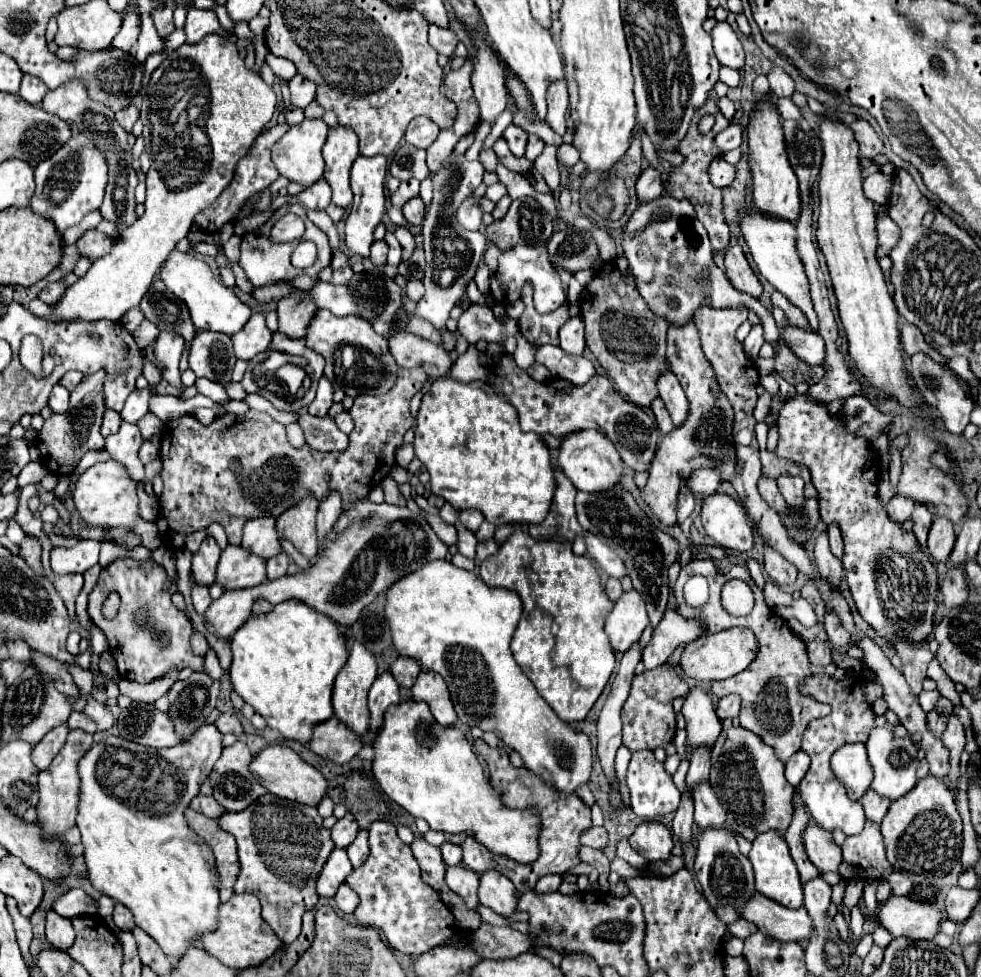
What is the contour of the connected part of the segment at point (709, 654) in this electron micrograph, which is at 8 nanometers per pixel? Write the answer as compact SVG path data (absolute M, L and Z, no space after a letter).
M731 627L727 631L721 633L709 633L693 643L689 643L681 655L681 669L687 677L695 679L695 681L721 681L727 677L733 677L737 673L741 673L743 669L747 669L753 659L759 653L759 643L757 637L745 629L745 627Z

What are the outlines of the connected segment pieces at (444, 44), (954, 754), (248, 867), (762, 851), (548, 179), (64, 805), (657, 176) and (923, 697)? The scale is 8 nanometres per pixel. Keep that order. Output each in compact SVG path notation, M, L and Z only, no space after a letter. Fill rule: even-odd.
M431 23L429 25L429 43L431 43L431 47L437 53L441 53L441 55L445 55L445 57L451 59L455 47L459 43L459 39L457 39L457 35L455 35L453 29L441 29L441 27L437 27L437 25Z
M951 713L949 721L947 721L947 729L943 733L943 741L951 751L951 773L949 773L949 783L951 789L957 791L957 781L959 781L959 755L965 747L965 727L959 721L959 717L955 713Z
M267 793L245 811L225 813L219 825L235 835L239 845L241 873L235 883L235 893L255 893L263 907L263 919L285 943L293 943L301 933L303 913L315 909L319 901L315 881L335 849L317 807Z
M761 833L761 837L757 837L753 841L749 861L753 863L753 869L755 869L755 889L761 895L765 895L789 909L799 909L803 905L799 873L797 873L797 867L789 855L789 847L783 837L777 837L777 833Z
M545 146L543 153L537 157L535 161L537 171L543 175L549 193L555 193L555 189L559 187L559 163L557 163L557 147Z
M71 729L63 749L57 753L57 757L53 759L49 769L39 773L41 801L37 805L37 817L39 817L39 825L49 835L65 835L67 829L75 825L77 799L79 799L79 783L81 783L79 773L77 773L77 763L91 749L91 745L93 745L93 735L89 735L89 733L81 731L81 729Z
M647 167L637 179L637 197L639 201L653 201L663 195L661 173L655 167Z
M921 691L919 693L919 703L925 713L929 713L933 709L933 705L937 703L937 697L939 697L939 691Z

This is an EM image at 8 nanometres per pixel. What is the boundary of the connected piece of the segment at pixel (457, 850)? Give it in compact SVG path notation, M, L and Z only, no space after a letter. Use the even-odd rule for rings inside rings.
M443 843L441 855L443 855L443 861L445 861L447 867L453 867L453 865L459 865L461 863L461 847L459 845Z

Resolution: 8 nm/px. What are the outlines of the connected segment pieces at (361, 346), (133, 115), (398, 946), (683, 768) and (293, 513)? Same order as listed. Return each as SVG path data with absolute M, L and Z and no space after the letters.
M321 309L313 319L305 341L313 351L323 355L325 377L333 381L333 385L341 387L349 397L359 397L365 393L381 395L395 385L399 365L389 351L387 339L375 333L373 325L361 317L335 317L327 309Z
M129 103L125 109L121 109L121 111L115 113L115 119L117 119L117 123L119 123L123 129L131 129L133 123L139 119L139 109L137 109L133 103Z
M375 821L369 827L369 845L371 853L367 861L347 877L347 885L361 897L361 905L357 907L357 913L353 913L355 921L359 925L375 927L387 937L395 951L407 955L421 955L437 945L447 943L457 931L455 919L437 897L437 891L421 881L417 859L413 857L411 847L397 837L395 825Z
M688 759L682 760L678 770L676 771L675 775L673 776L673 781L680 790L685 789L686 787L685 778L687 775L688 768L689 768Z
M303 497L297 505L289 507L277 519L279 535L287 537L307 559L317 555L317 529L315 529L315 515L317 515L319 501L313 497Z

